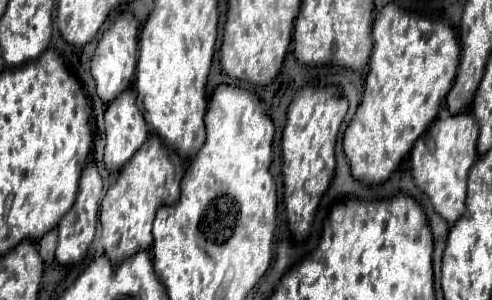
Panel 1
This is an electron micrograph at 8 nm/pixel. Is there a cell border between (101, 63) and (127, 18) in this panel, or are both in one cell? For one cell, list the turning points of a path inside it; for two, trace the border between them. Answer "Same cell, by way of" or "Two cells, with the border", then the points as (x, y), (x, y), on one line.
Same cell, by way of (116, 59), (113, 40)

